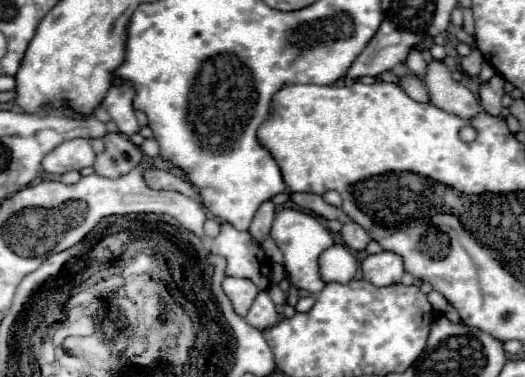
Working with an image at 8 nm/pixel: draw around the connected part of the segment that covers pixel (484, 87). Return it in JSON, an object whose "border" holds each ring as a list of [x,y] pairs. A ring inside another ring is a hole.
{"border":[[[494,74],[488,82],[480,84],[480,90],[478,90],[478,96],[480,96],[480,106],[486,114],[490,116],[498,116],[500,110],[502,110],[502,96],[504,96],[504,78],[500,74]]]}

